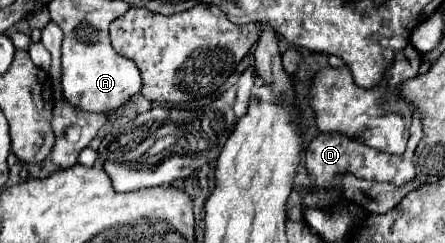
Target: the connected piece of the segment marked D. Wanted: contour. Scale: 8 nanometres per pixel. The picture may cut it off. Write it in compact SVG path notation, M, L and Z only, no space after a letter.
M414 110L412 114L412 123L409 128L409 139L407 143L407 151L403 155L389 155L389 153L381 153L377 149L371 149L367 145L357 143L355 139L349 139L345 135L335 135L335 133L321 133L319 137L315 137L306 148L305 167L309 179L313 181L313 189L317 187L325 187L325 189L333 189L337 179L345 173L353 173L355 177L367 179L367 181L393 181L395 185L403 185L407 181L411 181L415 177L415 165L413 165L413 153L422 137L422 116Z

